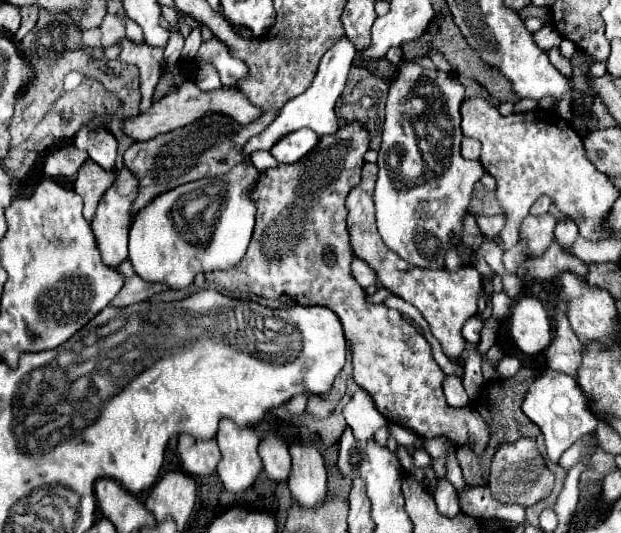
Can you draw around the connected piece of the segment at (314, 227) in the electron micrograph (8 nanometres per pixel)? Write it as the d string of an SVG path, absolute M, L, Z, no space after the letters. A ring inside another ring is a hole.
M351 122L341 126L333 136L327 138L323 136L317 142L317 146L307 156L303 156L303 160L287 166L279 164L277 168L263 172L253 192L253 198L257 202L257 224L247 254L239 262L239 266L233 266L227 272L205 274L205 278L207 282L213 282L225 290L251 292L269 300L279 300L285 294L301 306L325 306L333 310L343 324L345 338L351 342L353 380L357 386L369 392L369 396L375 400L377 410L387 420L397 422L423 438L447 436L455 444L471 442L471 446L475 446L475 452L481 454L489 440L489 428L475 410L471 408L457 410L445 402L443 396L445 372L433 360L429 342L407 320L403 320L399 310L391 310L385 304L369 302L365 288L361 288L353 276L335 276L335 274L351 274L351 260L355 254L347 230L345 196L353 186L361 182L363 154L369 150L369 142L371 142L369 130L361 122ZM257 270L273 270L275 274L257 274Z

